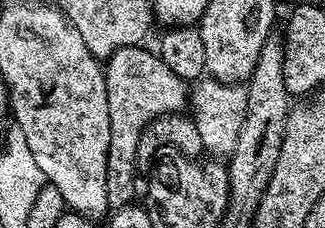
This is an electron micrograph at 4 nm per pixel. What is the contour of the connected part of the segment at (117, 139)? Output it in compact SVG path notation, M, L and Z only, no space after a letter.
M130 44L119 48L104 63L105 87L107 88L107 112L111 120L111 138L107 156L107 200L110 207L128 206L134 201L133 193L137 190L137 141L149 123L164 114L184 111L191 98L191 90L186 79L175 76L167 64L163 64L161 55L152 49L144 50L141 44Z

